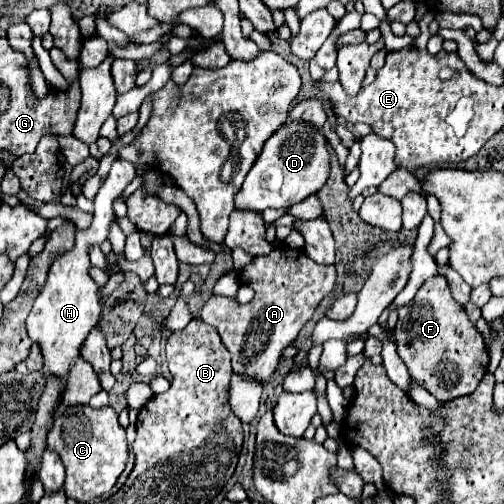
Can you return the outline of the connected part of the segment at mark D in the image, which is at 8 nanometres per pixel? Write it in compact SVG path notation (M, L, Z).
M288 120L264 144L260 158L248 172L248 178L244 180L242 188L236 192L234 206L238 210L254 210L254 212L294 206L304 198L308 198L310 194L316 194L324 186L330 174L328 162L330 154L326 150L326 138L322 136L322 132L304 122Z

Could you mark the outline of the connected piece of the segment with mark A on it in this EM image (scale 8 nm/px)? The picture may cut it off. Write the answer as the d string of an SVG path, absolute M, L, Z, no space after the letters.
M276 246L266 256L254 256L238 274L240 284L252 288L256 294L248 304L238 304L224 296L212 296L202 308L202 320L214 326L232 354L232 368L238 374L254 376L260 382L268 382L270 374L278 368L280 354L290 346L302 326L312 318L316 306L336 286L336 268L320 266L306 258L300 250Z

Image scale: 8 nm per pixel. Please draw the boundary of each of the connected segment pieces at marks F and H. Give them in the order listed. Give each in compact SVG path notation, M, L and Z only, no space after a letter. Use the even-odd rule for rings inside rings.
M434 276L430 280L426 280L420 290L416 292L416 296L402 308L398 308L398 324L394 328L394 336L396 336L396 346L398 346L398 354L404 360L404 364L408 366L410 376L424 386L432 396L436 396L438 400L454 400L460 396L466 396L470 392L474 392L474 388L480 384L482 376L486 374L488 368L488 352L486 352L486 344L482 340L482 334L476 330L476 326L468 320L464 308L460 304L456 304L456 300L450 294L448 282L444 276Z
M76 230L76 244L72 250L56 256L48 270L48 280L38 294L34 308L26 320L28 336L40 344L44 354L44 374L56 374L64 376L74 360L78 358L78 350L92 330L92 326L100 318L100 296L98 286L92 282L92 276L88 274L92 262L88 256L88 250L94 246L100 246L106 240L106 230Z

